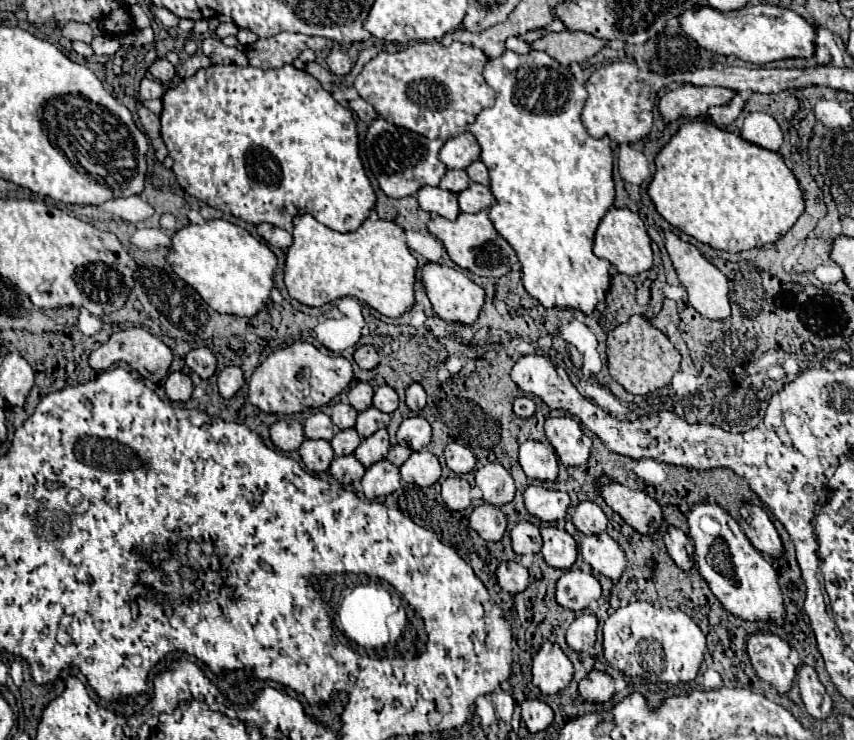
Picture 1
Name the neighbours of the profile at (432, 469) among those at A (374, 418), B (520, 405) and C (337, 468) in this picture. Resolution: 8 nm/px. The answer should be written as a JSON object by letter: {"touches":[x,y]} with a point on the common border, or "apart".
{"A":"apart","B":"apart","C":"apart"}

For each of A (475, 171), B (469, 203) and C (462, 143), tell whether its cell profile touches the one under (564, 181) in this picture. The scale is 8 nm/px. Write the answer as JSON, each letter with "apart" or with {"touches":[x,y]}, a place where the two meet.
{"A":{"touches":[487,169]},"B":{"touches":[493,195]},"C":{"touches":[477,142]}}

